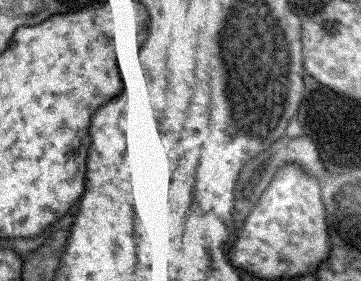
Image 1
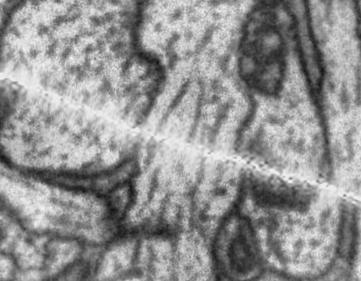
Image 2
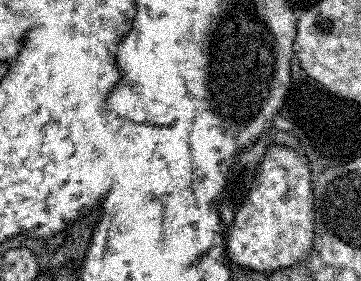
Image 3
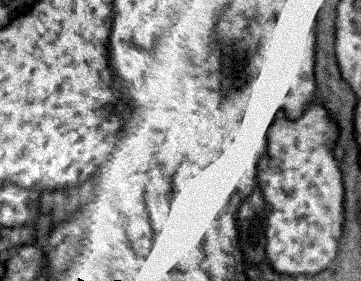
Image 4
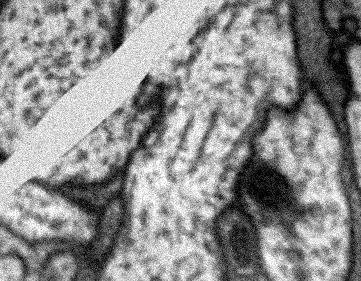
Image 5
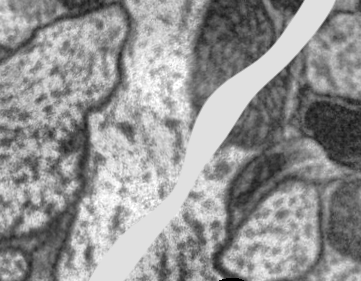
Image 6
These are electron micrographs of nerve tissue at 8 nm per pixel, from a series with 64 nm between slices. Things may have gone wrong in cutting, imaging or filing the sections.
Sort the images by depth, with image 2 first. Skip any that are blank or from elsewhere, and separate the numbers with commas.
2, 5, 4, 3, 1, 6

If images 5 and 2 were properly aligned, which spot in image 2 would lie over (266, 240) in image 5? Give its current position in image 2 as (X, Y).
(264, 231)

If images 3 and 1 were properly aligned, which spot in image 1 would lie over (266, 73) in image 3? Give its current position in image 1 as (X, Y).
(283, 79)

